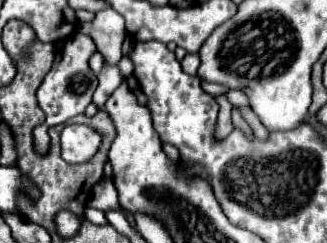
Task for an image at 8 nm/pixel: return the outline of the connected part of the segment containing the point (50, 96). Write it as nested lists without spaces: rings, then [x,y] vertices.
[[[72,32],[60,52],[56,52],[56,60],[52,64],[52,70],[46,74],[38,88],[38,104],[46,114],[46,124],[48,126],[58,126],[68,122],[70,118],[84,114],[86,106],[92,102],[92,94],[98,86],[96,74],[88,66],[88,58],[96,52],[96,46],[90,36]]]

